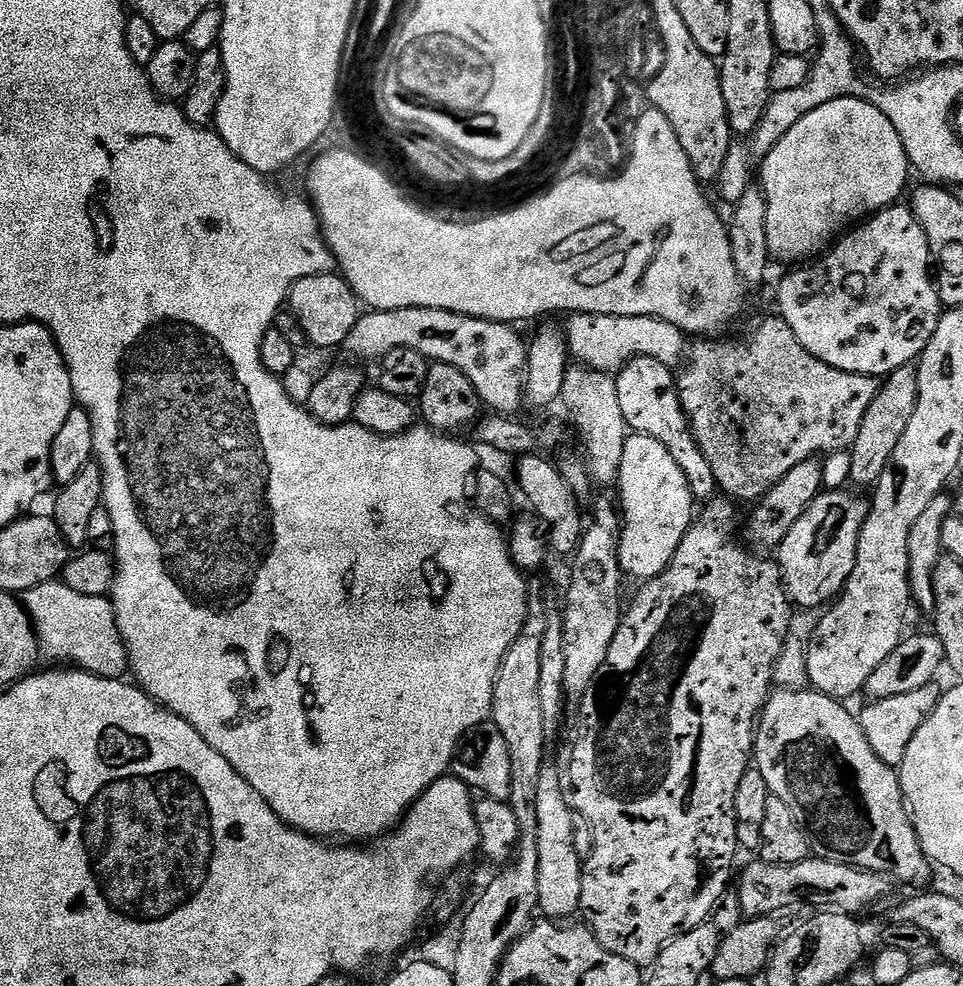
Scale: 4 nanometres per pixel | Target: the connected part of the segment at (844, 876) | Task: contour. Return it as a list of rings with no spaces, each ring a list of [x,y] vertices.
[[[763,858],[757,859],[757,864],[752,864],[740,876],[740,911],[745,917],[772,916],[783,908],[792,908],[795,904],[813,904],[813,909],[827,910],[830,912],[847,912],[849,914],[861,914],[871,904],[884,900],[888,891],[894,887],[889,877],[881,876],[874,872],[867,872],[864,868],[856,868],[852,864],[839,864],[833,860],[809,858],[797,864],[768,864]]]

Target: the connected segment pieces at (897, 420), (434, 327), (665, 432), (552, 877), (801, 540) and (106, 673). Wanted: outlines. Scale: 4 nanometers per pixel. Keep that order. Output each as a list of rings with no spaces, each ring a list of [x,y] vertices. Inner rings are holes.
[[[915,367],[899,368],[883,377],[874,402],[870,402],[870,410],[866,410],[866,418],[862,418],[858,438],[850,449],[850,481],[853,485],[857,484],[857,489],[871,489],[882,478],[882,470],[886,470],[890,454],[894,454],[902,434],[906,434],[906,425],[914,415],[914,406],[918,406],[918,378]]]
[[[399,308],[398,310],[382,310],[377,312],[375,310],[368,310],[361,315],[360,320],[354,326],[354,330],[350,330],[350,334],[346,338],[343,347],[352,356],[361,356],[364,360],[372,360],[372,362],[379,361],[381,356],[390,354],[390,350],[395,348],[409,348],[410,350],[418,350],[418,354],[422,354],[430,362],[438,364],[449,364],[458,370],[462,370],[462,374],[466,374],[466,378],[470,378],[470,382],[474,386],[474,390],[480,395],[481,405],[487,406],[488,404],[493,413],[496,414],[516,414],[519,408],[524,404],[524,366],[526,363],[526,340],[525,337],[520,337],[516,333],[517,329],[511,324],[499,324],[493,320],[483,320],[482,318],[474,318],[473,316],[464,316],[460,312],[447,312],[446,310],[434,310],[433,308]]]
[[[639,356],[615,373],[614,377],[627,427],[641,436],[658,438],[658,442],[662,442],[662,446],[670,450],[674,462],[678,462],[682,474],[686,474],[686,482],[690,482],[690,490],[697,501],[707,502],[713,499],[718,492],[714,470],[710,470],[710,462],[706,462],[698,442],[692,436],[692,425],[684,407],[680,405],[673,369],[658,362],[658,358]]]
[[[545,766],[538,778],[538,794],[536,795],[538,810],[538,908],[545,917],[564,918],[560,916],[577,915],[580,912],[582,898],[582,874],[584,866],[578,850],[574,850],[574,824],[572,818],[574,809],[566,795],[562,783],[562,772],[552,766]]]
[[[824,490],[810,502],[810,506],[794,522],[790,534],[780,544],[774,559],[780,566],[780,577],[784,580],[784,589],[788,592],[788,598],[797,609],[820,608],[823,609],[829,602],[844,591],[844,583],[850,578],[854,570],[854,562],[858,554],[858,538],[862,534],[862,526],[868,517],[870,507],[867,499],[863,500],[855,491],[849,490]]]
[[[54,579],[23,592],[22,603],[36,630],[36,641],[40,644],[40,654],[45,661],[57,660],[60,663],[57,665],[75,666],[79,671],[111,680],[124,680],[129,675],[128,651],[120,637],[116,615],[108,596],[78,594],[78,590],[70,590],[70,586],[66,586],[59,579]]]

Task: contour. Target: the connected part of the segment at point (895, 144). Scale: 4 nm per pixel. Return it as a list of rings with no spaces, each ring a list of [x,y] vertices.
[[[842,95],[818,106],[818,110],[810,110],[782,142],[766,153],[758,168],[758,184],[766,198],[769,257],[792,265],[819,257],[845,230],[897,203],[908,184],[908,172],[908,155],[902,146],[902,138],[898,138],[898,130],[894,130],[890,118],[868,100]]]

